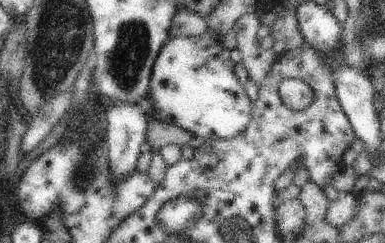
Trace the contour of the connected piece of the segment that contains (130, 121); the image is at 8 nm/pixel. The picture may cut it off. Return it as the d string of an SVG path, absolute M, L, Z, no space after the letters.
M113 102L106 116L108 127L104 139L109 146L109 174L113 182L119 182L136 169L150 118L144 104L131 102Z

